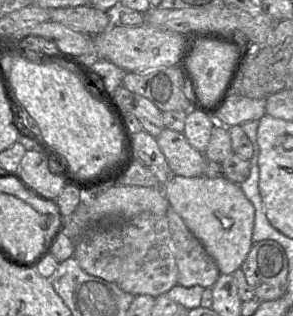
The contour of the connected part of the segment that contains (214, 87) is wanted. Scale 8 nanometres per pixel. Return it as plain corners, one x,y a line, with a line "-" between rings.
204,35
192,36
185,63
191,78
195,101
207,108
218,105
245,53
245,46
240,42

